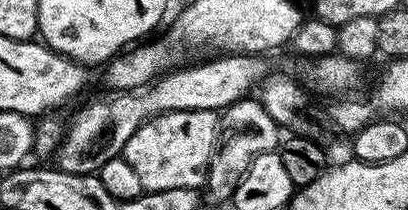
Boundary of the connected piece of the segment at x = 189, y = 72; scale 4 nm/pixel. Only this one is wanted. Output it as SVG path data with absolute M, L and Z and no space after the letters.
M219 54L216 60L204 64L176 67L164 72L145 86L115 90L111 96L103 96L87 104L66 125L57 149L57 166L62 172L73 174L98 173L105 162L122 157L123 148L138 128L154 116L169 111L205 110L222 113L230 104L244 99L247 92L260 83L265 69L259 65L260 57L255 54Z

